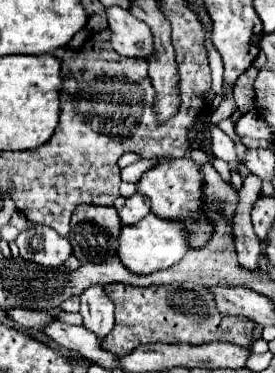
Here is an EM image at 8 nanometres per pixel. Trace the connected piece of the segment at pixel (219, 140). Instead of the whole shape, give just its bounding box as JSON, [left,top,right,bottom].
[209,126,239,170]

